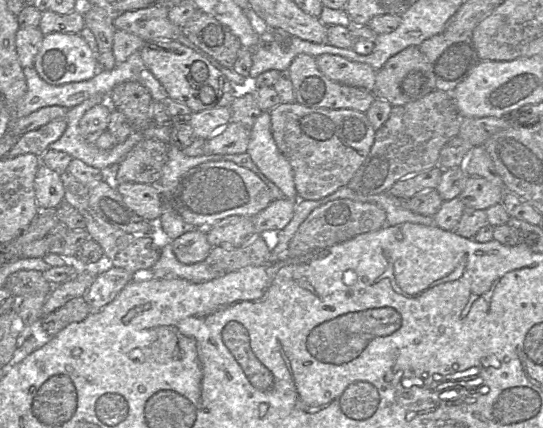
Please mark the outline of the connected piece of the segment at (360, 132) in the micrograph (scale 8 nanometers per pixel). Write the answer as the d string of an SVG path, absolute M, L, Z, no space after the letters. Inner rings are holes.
M293 102L282 103L269 113L273 139L293 170L297 200L318 200L346 186L374 143L376 130L365 112L309 108Z

